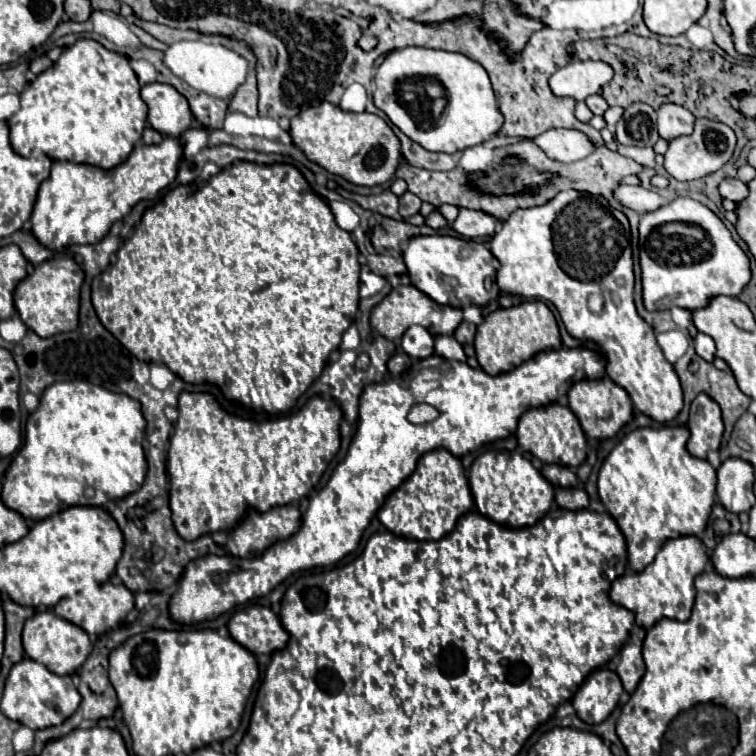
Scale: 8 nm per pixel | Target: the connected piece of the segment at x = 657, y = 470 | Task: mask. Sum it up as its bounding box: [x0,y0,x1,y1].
[599,426,715,572]

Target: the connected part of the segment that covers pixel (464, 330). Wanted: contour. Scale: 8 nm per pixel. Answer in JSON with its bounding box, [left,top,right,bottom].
[455,322,475,344]

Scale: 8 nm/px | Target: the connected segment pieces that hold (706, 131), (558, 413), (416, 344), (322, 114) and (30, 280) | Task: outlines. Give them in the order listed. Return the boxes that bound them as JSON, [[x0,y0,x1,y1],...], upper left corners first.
[[665,118,737,182],[517,402,587,468],[401,326,435,360],[289,102,401,186],[15,256,83,338]]

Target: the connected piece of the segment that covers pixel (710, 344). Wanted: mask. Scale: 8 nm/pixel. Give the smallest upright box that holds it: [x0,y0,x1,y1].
[695,334,715,362]

